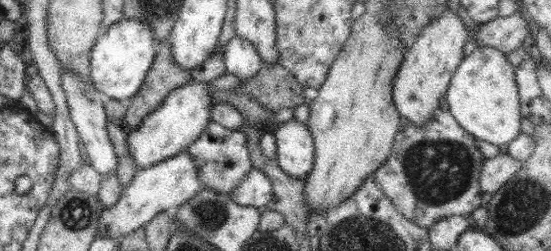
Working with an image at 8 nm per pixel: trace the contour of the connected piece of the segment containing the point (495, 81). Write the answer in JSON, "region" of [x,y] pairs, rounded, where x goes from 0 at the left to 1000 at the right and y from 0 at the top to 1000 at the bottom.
{"region":[[[868,183],[853,219],[842,219],[837,259],[822,291],[808,371],[815,446],[828,470],[838,514],[875,562],[918,586],[944,538],[942,355],[935,311],[935,271],[906,195]]]}

